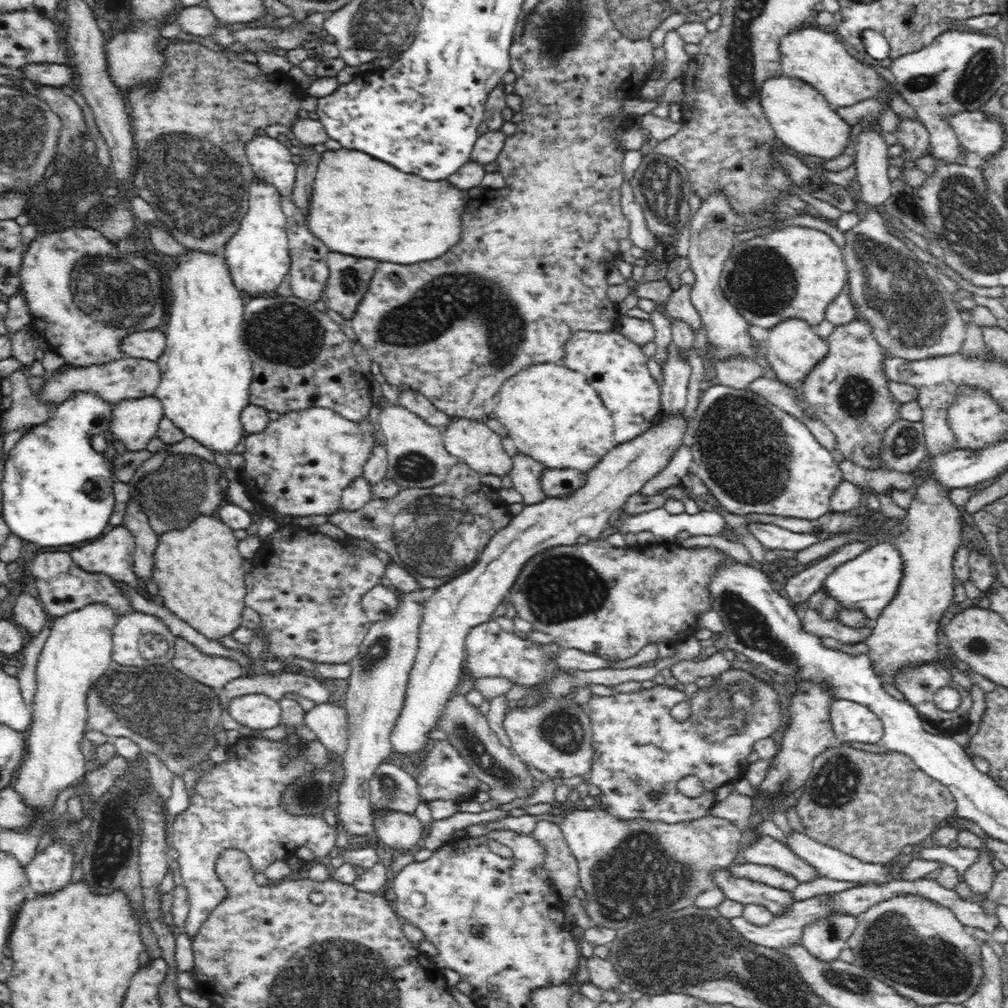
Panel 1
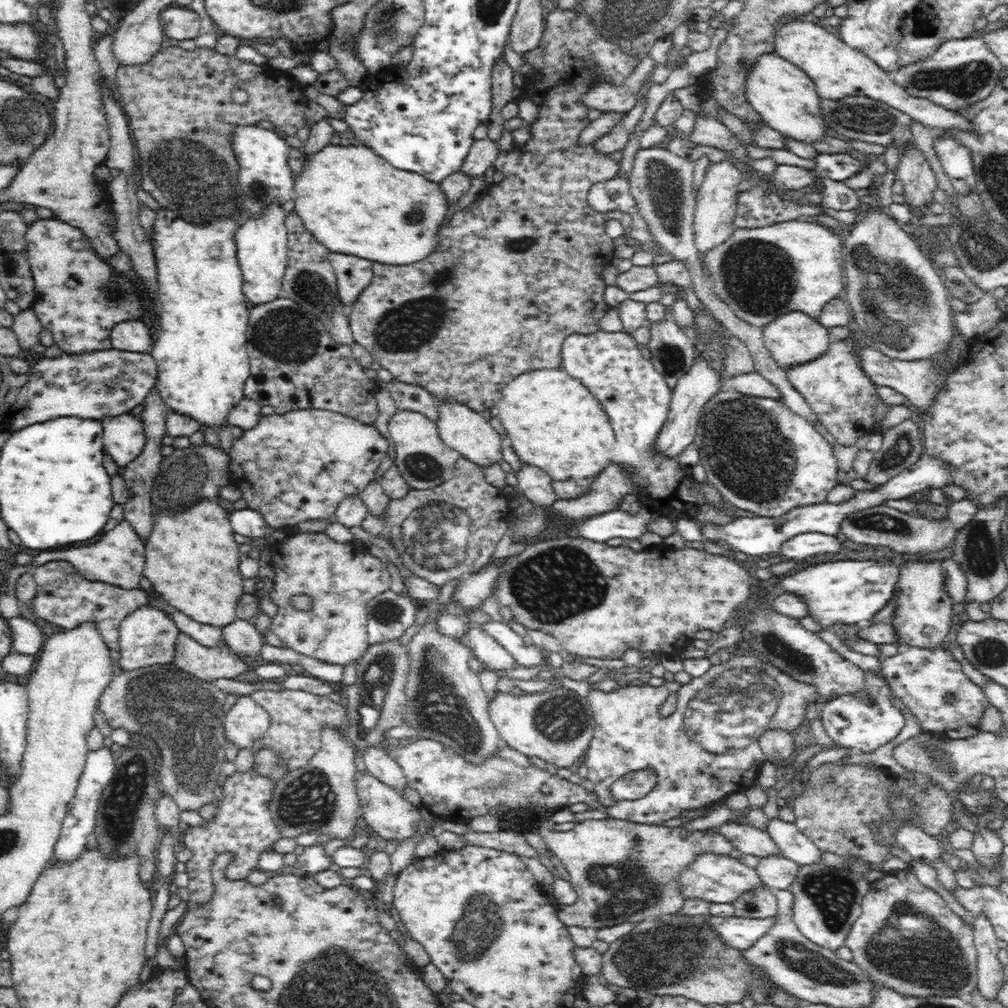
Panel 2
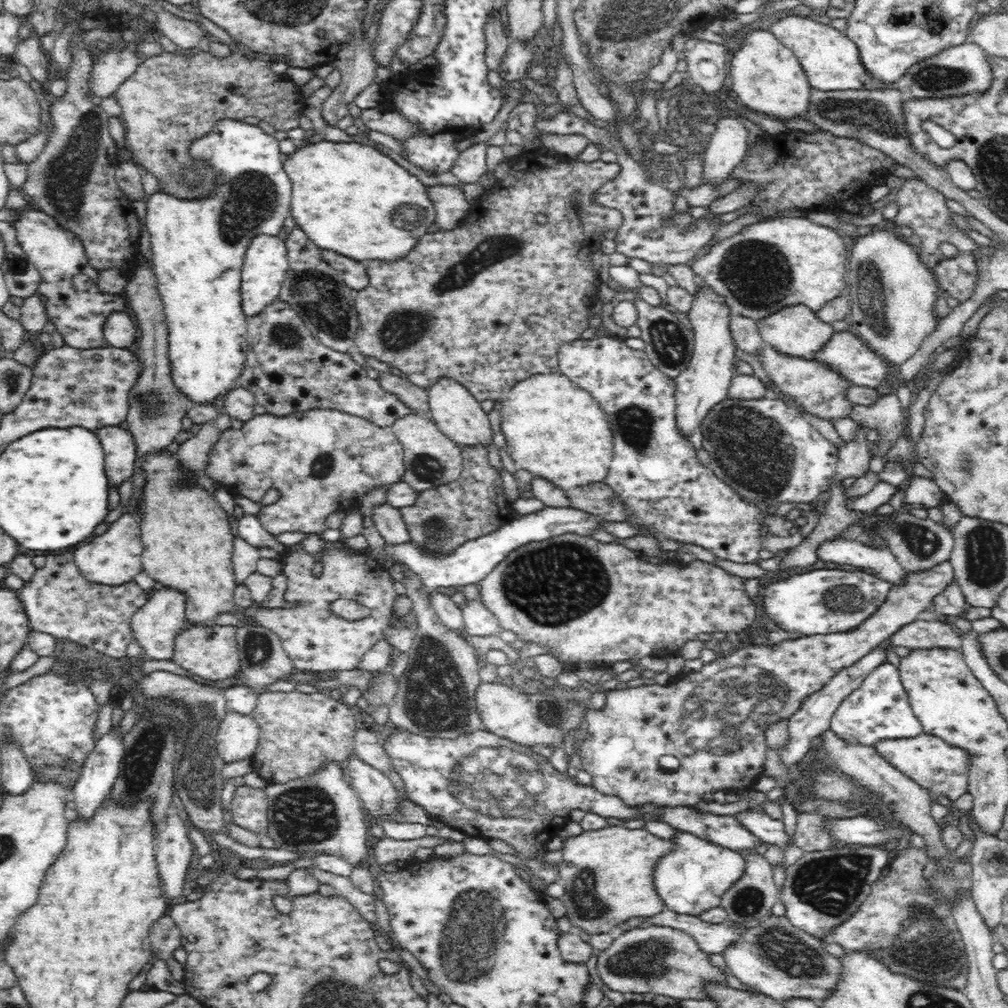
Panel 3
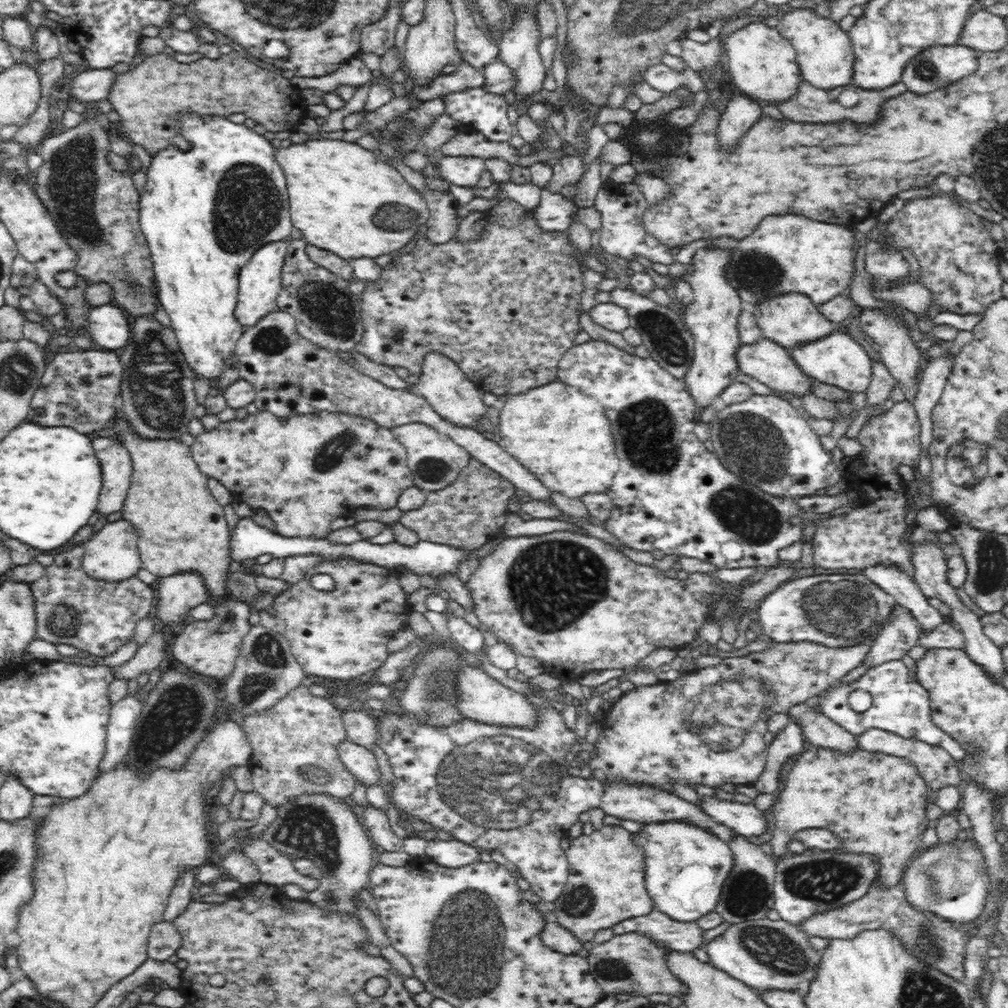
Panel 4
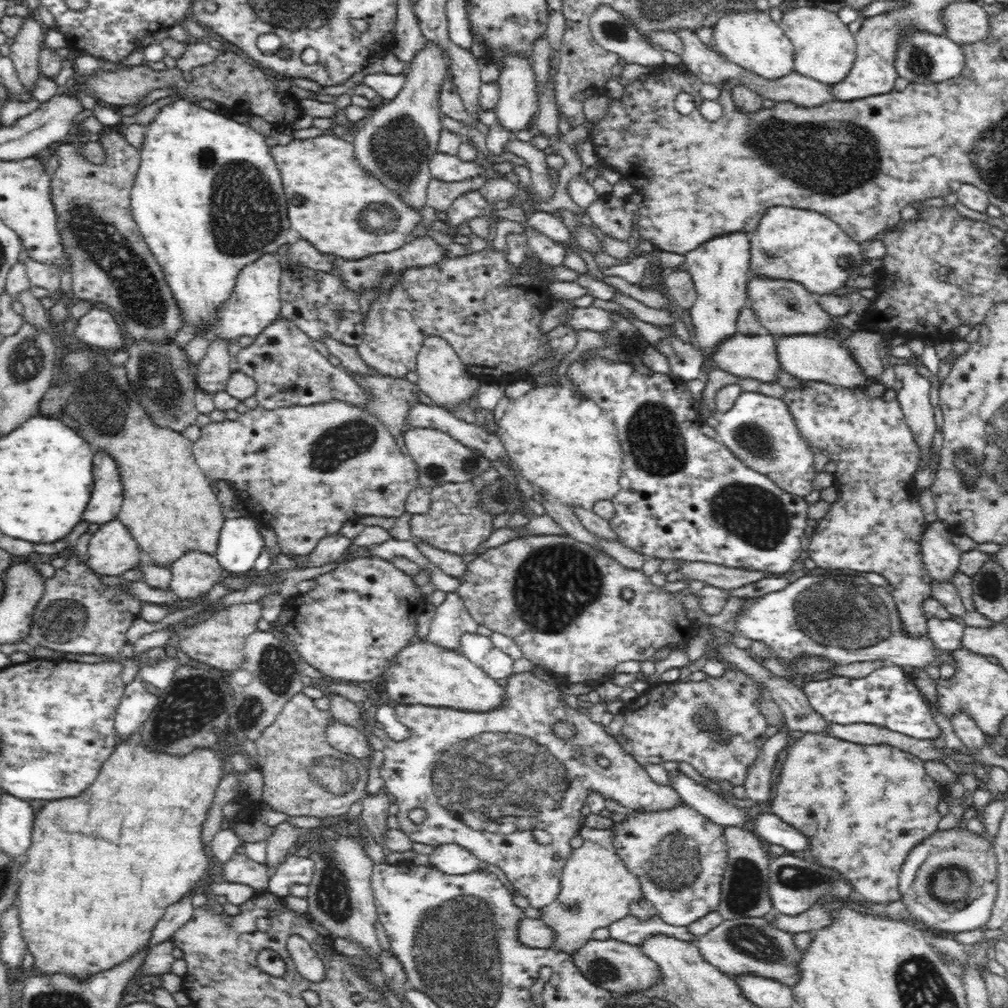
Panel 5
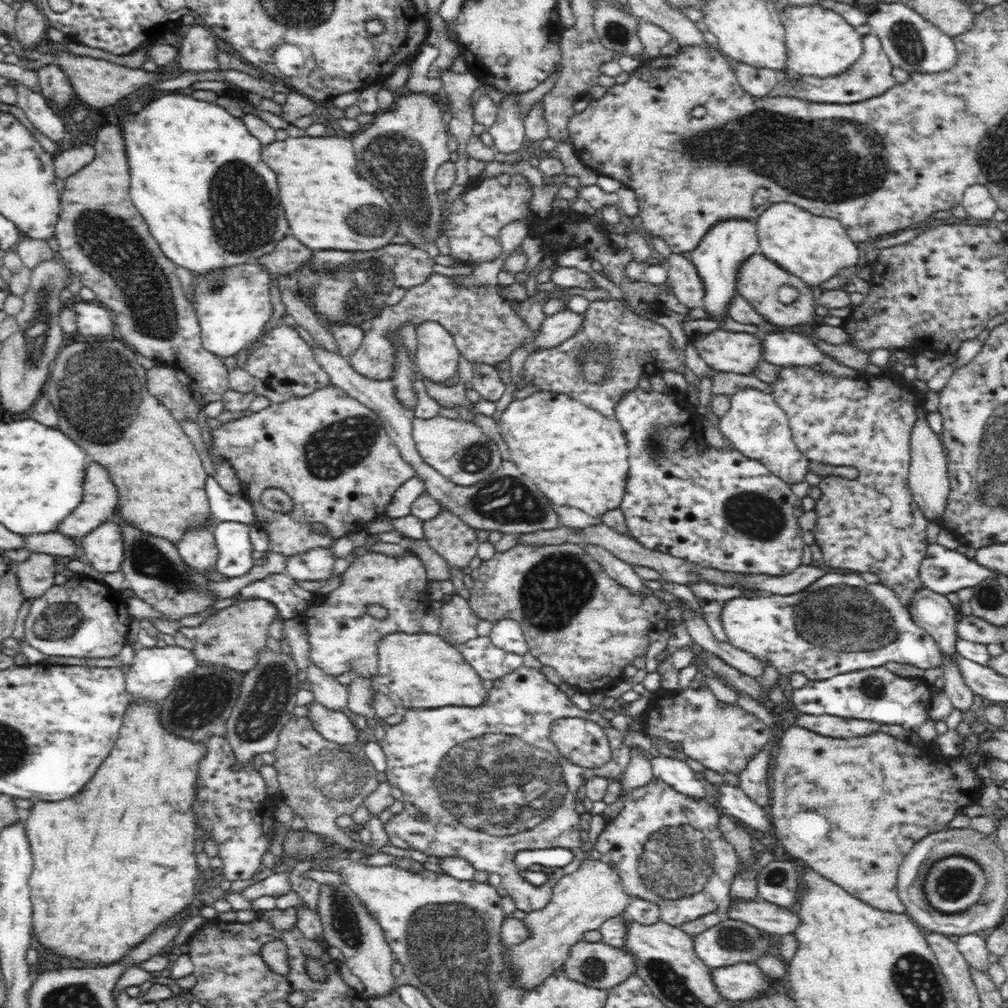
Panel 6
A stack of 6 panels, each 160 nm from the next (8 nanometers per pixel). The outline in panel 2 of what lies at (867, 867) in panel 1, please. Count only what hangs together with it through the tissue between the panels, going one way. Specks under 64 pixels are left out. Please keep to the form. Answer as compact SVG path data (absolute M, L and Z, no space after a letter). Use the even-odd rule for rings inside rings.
M774 819L769 822L767 833L781 850L781 855L799 864L799 866L819 863L824 850L820 850L805 834L799 831L795 823Z

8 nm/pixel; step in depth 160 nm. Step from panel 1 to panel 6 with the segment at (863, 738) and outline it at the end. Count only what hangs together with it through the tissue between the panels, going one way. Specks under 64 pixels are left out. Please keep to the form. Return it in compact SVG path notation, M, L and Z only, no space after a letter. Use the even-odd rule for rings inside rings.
M883 666L858 670L849 674L838 674L826 680L810 681L803 688L793 690L793 704L800 713L813 715L832 715L842 718L857 718L882 724L899 724L906 730L916 732L929 720L929 706L932 686L919 677L902 677L888 672Z

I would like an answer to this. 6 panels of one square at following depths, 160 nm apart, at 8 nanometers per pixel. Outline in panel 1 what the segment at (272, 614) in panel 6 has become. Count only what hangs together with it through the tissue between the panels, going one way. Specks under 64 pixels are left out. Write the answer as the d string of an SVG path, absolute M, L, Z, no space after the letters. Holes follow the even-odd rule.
M181 636L174 638L174 651L174 658L169 663L171 667L215 690L245 675L238 662L220 656L207 656Z

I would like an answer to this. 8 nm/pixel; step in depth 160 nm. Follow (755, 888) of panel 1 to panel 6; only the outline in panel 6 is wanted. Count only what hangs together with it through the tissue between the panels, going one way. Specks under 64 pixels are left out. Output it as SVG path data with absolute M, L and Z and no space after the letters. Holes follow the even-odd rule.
M654 779L646 786L632 789L627 792L624 798L624 808L616 815L612 822L603 828L603 831L597 837L594 846L603 856L608 857L610 866L618 871L618 876L622 879L622 886L626 889L626 894L632 898L643 898L649 900L660 907L661 921L667 922L672 926L679 927L681 924L696 920L705 914L715 912L719 906L727 904L730 899L730 886L734 882L734 878L738 876L738 854L734 852L734 847L728 845L723 838L723 834L719 830L719 818L721 811L710 799L694 799L689 795L682 794L673 787L666 784L660 779Z

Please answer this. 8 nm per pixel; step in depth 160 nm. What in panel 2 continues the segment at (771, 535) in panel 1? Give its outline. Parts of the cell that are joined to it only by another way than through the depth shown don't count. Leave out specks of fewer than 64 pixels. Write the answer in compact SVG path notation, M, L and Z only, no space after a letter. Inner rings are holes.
M804 532L786 539L779 555L785 559L799 561L816 554L836 554L842 552L842 538L827 536L818 532Z

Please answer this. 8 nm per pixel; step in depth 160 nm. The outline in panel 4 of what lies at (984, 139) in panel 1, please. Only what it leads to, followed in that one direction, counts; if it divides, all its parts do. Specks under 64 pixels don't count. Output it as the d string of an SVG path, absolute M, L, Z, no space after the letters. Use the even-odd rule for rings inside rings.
M792 9L782 15L774 28L785 40L792 43L804 81L810 82L815 88L824 90L852 84L855 74L852 43L848 32L844 31L830 15L824 18L820 11Z

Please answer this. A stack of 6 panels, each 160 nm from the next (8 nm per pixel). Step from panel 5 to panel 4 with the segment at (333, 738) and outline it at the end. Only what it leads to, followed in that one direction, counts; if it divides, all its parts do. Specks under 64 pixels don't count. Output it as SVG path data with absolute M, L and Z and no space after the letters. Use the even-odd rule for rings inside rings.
M348 740L337 746L339 758L358 782L364 784L366 788L380 785L382 779L376 757L370 749L366 749Z

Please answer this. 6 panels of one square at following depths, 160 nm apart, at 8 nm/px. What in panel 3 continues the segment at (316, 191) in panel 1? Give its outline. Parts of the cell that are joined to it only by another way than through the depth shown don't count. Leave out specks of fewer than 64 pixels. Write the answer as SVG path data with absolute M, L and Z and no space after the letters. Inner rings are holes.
M326 140L318 143L305 144L303 145L303 148L298 147L297 151L288 158L284 158L283 169L286 170L286 173L293 184L291 210L292 217L298 222L298 226L308 234L308 238L310 238L316 246L320 246L320 248L324 248L324 250L334 250L335 253L340 252L340 254L344 254L344 256L347 257L350 256L350 258L353 258L355 261L392 262L401 259L403 257L402 254L408 254L408 252L416 245L414 242L417 243L418 239L423 234L428 233L428 227L435 222L435 206L427 193L427 187L424 186L414 174L410 174L408 170L369 145L363 145L356 141L333 142Z

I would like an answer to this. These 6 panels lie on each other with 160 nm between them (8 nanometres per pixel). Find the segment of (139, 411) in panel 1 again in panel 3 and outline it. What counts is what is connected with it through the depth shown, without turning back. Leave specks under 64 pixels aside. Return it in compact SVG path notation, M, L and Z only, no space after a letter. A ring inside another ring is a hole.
M125 425L102 426L95 433L105 452L104 467L112 486L120 486L134 472L137 446Z

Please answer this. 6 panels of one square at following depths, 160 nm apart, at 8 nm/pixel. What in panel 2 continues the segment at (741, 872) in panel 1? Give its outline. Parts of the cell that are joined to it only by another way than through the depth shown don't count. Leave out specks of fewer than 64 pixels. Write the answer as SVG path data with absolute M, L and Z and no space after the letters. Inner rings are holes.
M778 855L761 858L754 870L765 886L779 893L789 890L800 866L789 858Z

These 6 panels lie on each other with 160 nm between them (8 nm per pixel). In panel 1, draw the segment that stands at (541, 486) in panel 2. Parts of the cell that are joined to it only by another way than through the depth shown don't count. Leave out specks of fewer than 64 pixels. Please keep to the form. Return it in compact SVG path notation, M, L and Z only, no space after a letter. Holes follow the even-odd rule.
M517 451L513 458L513 469L509 477L513 483L513 488L523 496L523 503L531 505L542 502L546 495L540 489L540 478L545 466Z

